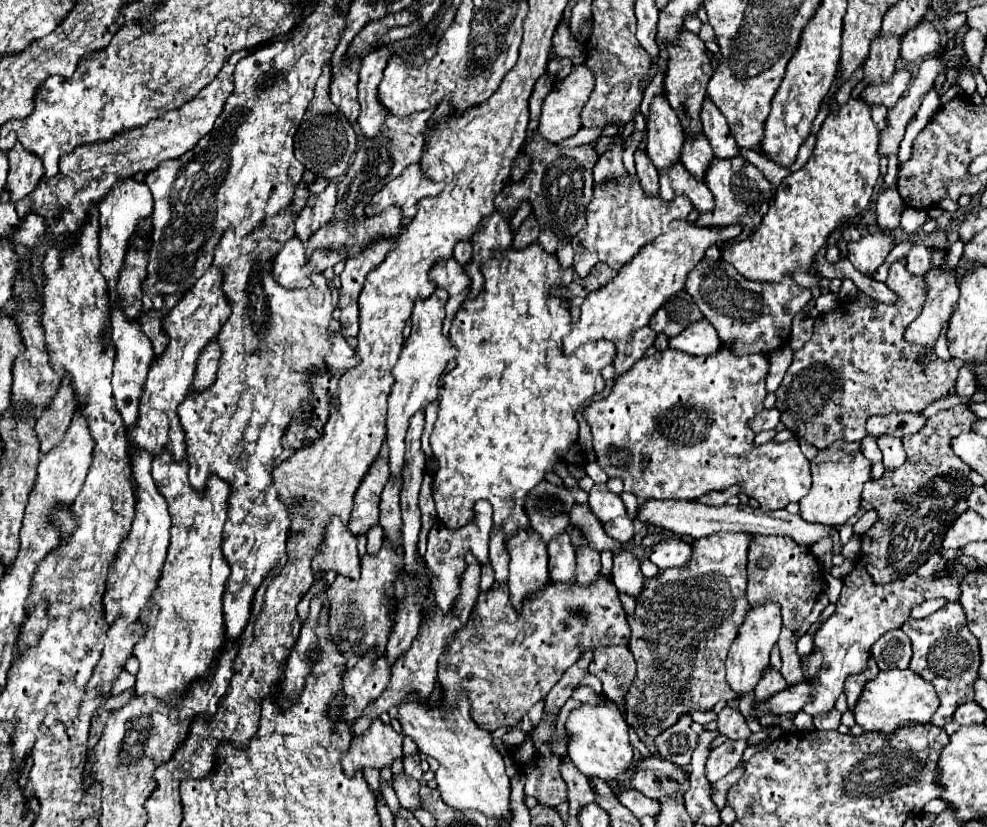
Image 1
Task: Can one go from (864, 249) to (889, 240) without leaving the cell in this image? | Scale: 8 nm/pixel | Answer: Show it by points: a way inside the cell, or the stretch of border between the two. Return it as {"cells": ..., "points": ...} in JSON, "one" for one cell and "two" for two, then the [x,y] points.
{"cells":"one","points":[[876,244]]}

